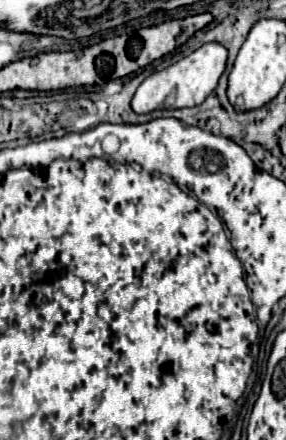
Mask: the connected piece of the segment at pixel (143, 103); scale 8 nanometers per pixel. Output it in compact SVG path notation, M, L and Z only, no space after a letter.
M217 42L203 44L191 56L185 56L183 60L171 64L169 68L147 76L131 100L133 112L149 114L149 112L161 110L161 108L173 110L173 108L199 106L215 90L215 86L225 70L225 62L227 62L227 50L221 44L217 44Z

